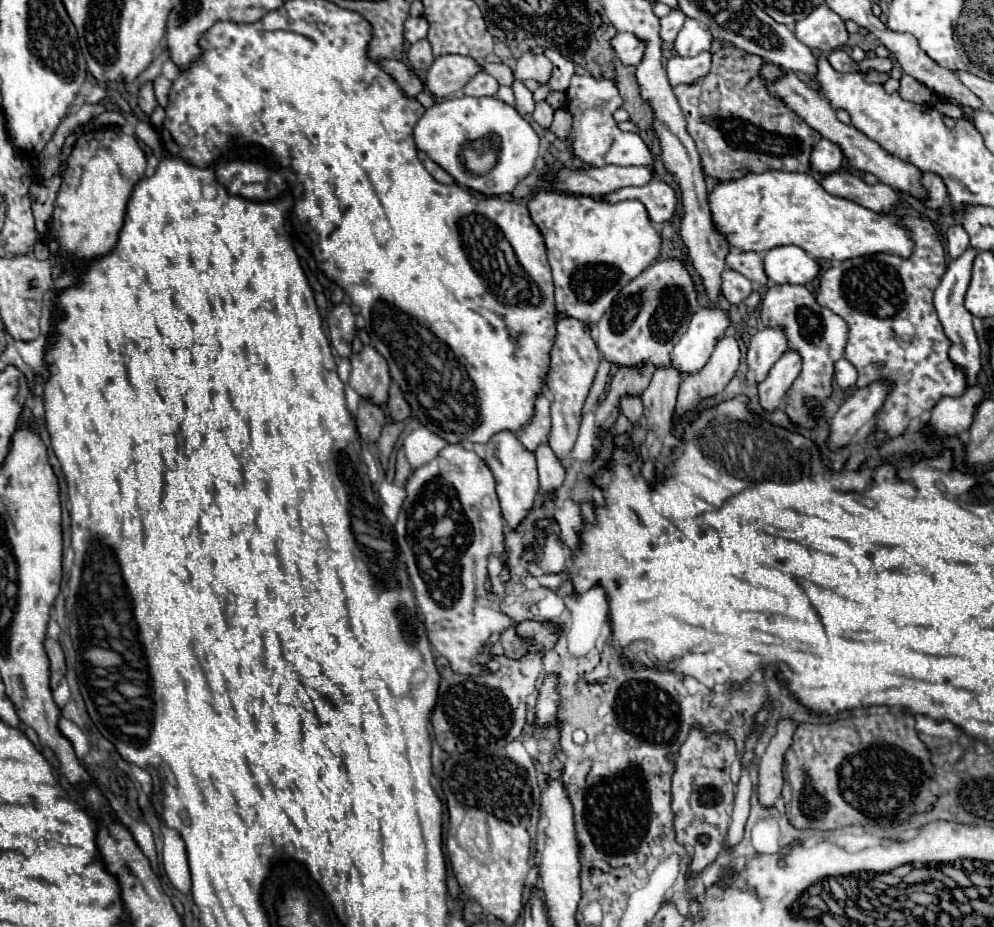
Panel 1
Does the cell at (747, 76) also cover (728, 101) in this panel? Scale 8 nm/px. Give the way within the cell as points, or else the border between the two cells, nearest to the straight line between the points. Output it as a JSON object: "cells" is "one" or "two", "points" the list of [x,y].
{"cells":"one","points":[[734,96]]}

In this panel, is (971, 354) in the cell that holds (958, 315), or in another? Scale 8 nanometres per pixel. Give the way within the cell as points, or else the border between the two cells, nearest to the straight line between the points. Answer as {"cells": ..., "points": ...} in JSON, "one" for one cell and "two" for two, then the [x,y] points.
{"cells":"one","points":[[966,337]]}

